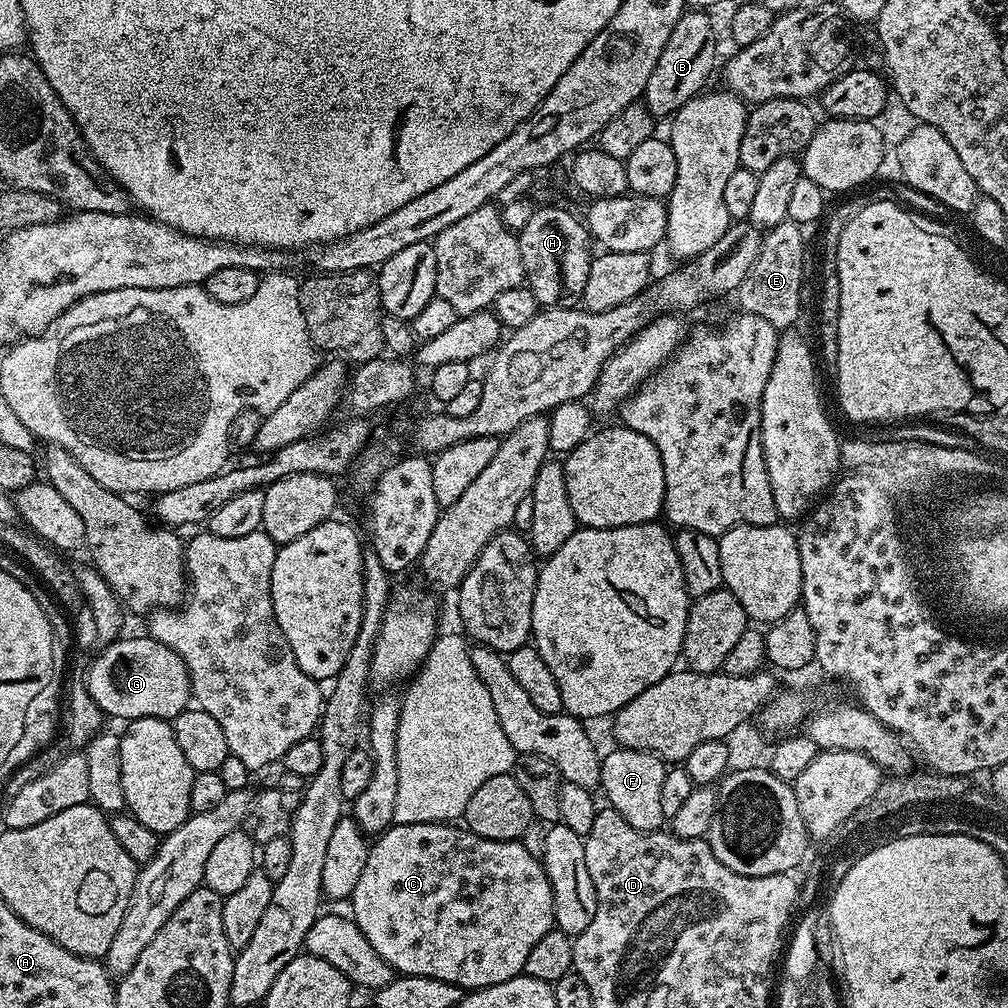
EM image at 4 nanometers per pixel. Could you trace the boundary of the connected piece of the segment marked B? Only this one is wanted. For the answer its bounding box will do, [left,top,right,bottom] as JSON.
[642,10,716,118]

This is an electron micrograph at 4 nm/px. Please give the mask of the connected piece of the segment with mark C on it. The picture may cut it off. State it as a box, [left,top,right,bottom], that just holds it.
[350,822,554,990]

